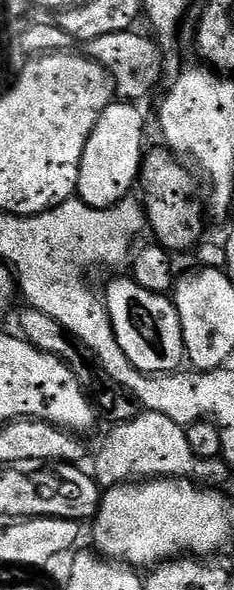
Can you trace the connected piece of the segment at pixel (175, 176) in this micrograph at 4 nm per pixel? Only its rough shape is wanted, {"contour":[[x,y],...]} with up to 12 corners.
{"contour":[[166,147],[142,158],[140,200],[153,240],[203,240],[195,174]]}

